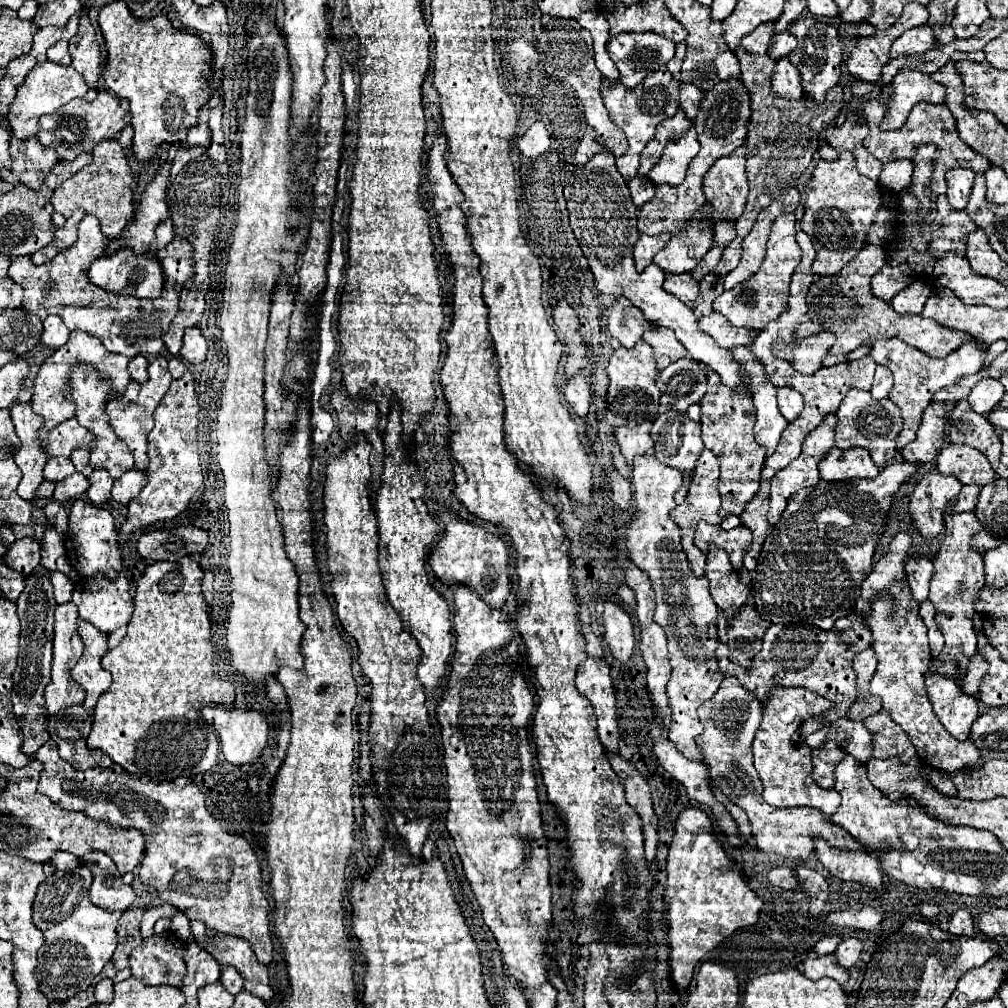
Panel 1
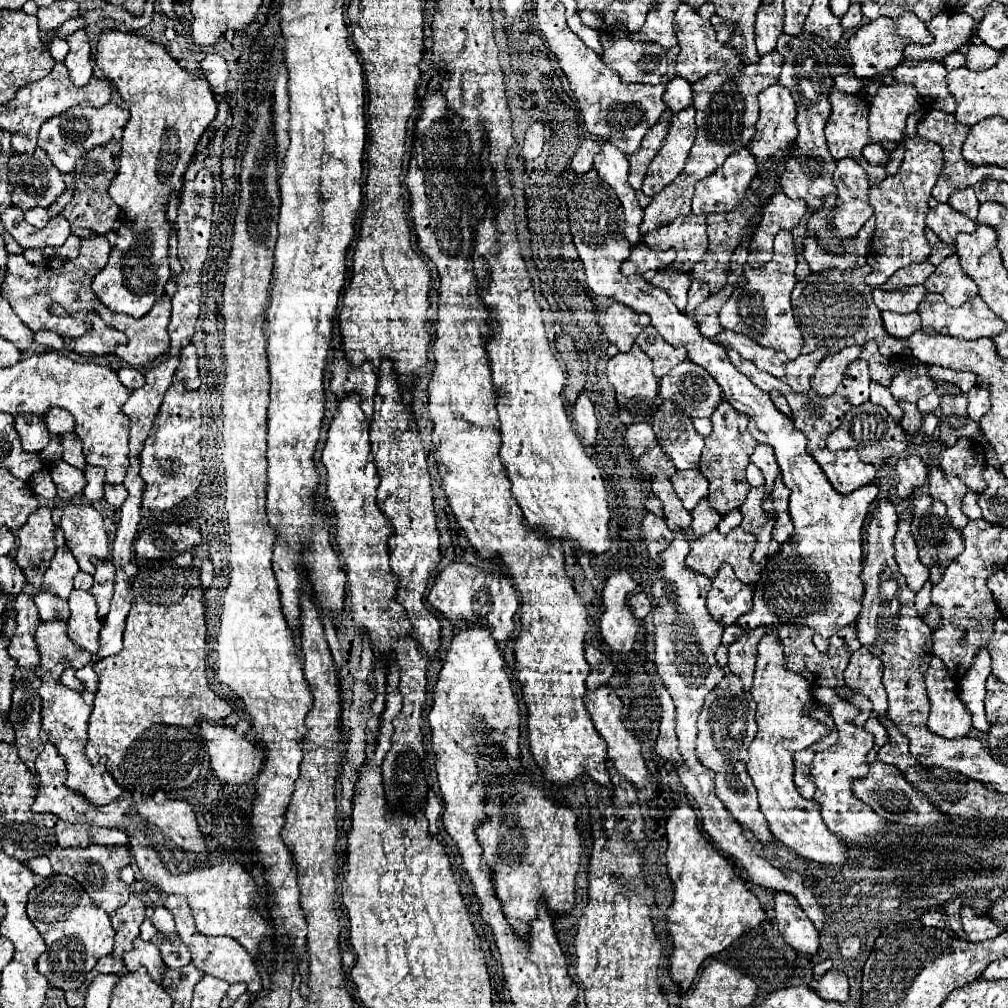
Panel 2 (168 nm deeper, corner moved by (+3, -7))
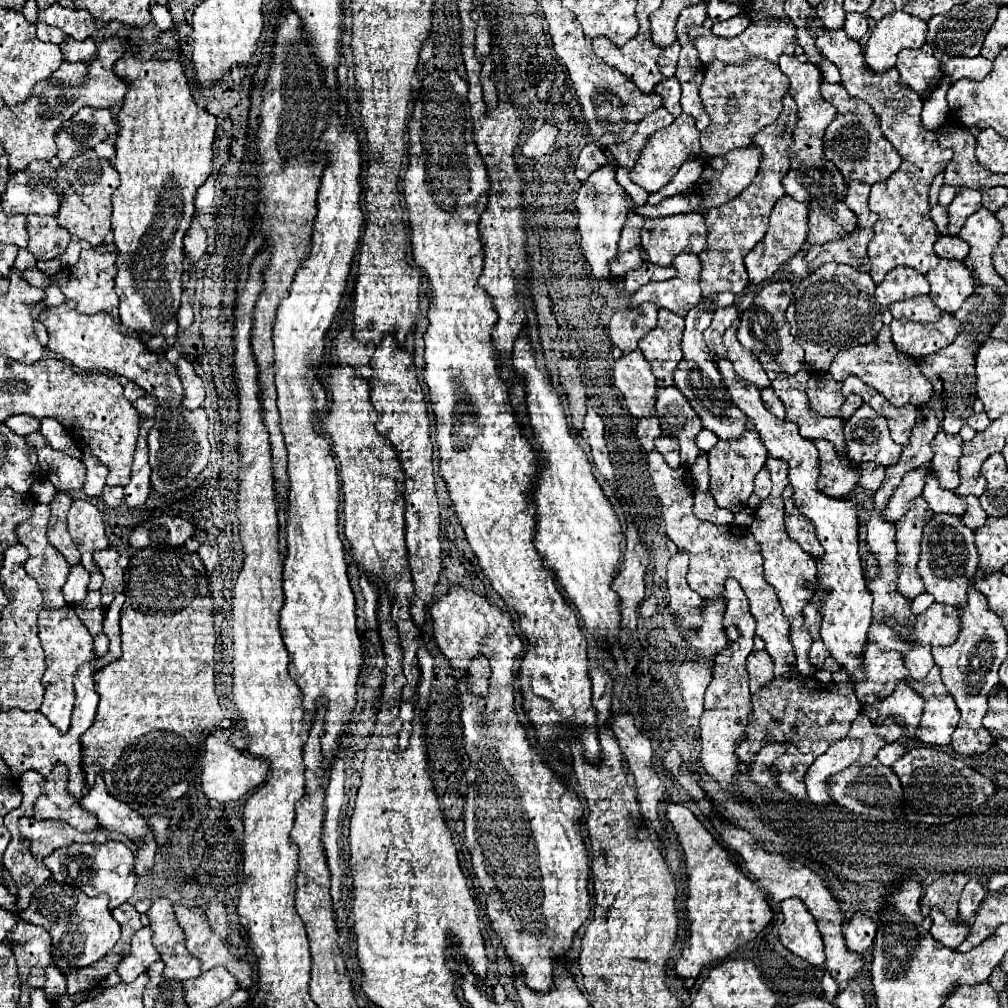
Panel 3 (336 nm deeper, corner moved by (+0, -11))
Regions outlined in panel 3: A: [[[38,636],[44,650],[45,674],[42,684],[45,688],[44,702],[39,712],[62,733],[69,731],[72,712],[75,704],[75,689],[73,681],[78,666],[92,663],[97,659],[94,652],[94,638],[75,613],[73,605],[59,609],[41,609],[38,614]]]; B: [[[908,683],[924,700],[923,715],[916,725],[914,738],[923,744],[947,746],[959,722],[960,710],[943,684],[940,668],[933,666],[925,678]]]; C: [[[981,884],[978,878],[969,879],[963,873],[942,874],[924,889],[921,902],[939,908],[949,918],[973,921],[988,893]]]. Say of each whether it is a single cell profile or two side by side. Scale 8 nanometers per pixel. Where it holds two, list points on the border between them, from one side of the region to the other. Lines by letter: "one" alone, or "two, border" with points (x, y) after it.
A: one
B: one
C: two, border (970, 879), (962, 887), (958, 897), (957, 913), (959, 916)

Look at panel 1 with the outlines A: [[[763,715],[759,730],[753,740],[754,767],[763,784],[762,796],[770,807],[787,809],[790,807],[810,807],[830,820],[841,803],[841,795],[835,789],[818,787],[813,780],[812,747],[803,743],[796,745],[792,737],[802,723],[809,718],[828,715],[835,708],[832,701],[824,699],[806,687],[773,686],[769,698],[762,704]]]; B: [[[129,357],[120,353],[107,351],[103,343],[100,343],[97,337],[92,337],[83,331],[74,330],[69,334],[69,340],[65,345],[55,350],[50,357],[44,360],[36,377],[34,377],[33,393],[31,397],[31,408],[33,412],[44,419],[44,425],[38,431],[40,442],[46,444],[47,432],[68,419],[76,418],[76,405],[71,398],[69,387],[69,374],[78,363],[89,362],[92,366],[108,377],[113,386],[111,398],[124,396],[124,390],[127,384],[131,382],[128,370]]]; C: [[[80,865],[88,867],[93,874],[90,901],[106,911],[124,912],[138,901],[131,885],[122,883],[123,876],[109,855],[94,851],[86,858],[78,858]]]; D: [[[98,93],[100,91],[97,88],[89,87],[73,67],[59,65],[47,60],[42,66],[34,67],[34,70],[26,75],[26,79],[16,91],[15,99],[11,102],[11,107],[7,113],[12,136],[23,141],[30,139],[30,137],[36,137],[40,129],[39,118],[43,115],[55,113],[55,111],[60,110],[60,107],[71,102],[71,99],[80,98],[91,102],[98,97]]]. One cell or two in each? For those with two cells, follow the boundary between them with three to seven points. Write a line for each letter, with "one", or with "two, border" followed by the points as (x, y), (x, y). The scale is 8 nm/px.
A: one
B: one
C: one
D: one

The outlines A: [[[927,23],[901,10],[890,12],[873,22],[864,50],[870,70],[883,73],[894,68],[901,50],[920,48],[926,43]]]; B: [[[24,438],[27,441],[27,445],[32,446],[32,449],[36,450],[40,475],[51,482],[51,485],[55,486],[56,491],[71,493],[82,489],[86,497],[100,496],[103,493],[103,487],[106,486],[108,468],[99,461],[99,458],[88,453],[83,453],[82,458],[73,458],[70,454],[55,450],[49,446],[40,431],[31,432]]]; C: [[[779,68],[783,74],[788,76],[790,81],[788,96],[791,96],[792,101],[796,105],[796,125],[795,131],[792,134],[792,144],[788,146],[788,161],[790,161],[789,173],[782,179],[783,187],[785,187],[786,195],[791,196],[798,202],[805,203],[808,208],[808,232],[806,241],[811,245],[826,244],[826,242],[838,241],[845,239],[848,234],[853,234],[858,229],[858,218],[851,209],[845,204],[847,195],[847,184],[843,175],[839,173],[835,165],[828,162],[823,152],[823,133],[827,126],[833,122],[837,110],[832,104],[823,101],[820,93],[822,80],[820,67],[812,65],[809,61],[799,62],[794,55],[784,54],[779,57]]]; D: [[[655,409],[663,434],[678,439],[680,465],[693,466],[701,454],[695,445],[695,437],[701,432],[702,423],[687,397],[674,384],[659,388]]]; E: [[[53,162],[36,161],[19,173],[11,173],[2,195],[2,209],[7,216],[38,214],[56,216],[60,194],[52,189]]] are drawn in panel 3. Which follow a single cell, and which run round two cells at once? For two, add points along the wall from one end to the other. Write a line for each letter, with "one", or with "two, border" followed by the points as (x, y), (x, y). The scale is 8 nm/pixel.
A: one
B: two, border (80, 458), (85, 469), (82, 488)
C: one
D: one
E: one

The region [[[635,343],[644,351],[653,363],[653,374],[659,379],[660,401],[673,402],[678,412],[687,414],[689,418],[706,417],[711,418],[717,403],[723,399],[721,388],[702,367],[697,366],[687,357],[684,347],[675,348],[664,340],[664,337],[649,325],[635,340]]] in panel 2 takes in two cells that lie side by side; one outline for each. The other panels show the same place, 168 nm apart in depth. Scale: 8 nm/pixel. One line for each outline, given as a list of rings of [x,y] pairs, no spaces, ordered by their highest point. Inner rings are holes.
[[[652,325],[647,326],[640,332],[635,343],[652,360],[653,374],[656,379],[662,379],[671,368],[688,359],[684,347],[675,348],[675,346],[666,342]]]
[[[687,359],[659,379],[660,401],[673,402],[689,418],[711,418],[723,399],[721,388],[702,367]]]

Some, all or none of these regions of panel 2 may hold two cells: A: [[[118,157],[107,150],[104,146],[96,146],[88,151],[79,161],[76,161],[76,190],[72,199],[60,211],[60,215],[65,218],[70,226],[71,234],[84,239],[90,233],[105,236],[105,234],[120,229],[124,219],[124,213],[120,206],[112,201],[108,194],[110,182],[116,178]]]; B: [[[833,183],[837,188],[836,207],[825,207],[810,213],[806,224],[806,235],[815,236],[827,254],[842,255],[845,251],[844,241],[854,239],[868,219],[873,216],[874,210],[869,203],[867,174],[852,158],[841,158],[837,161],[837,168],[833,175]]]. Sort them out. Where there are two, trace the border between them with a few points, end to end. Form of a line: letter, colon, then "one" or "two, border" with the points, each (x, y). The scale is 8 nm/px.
A: one
B: one

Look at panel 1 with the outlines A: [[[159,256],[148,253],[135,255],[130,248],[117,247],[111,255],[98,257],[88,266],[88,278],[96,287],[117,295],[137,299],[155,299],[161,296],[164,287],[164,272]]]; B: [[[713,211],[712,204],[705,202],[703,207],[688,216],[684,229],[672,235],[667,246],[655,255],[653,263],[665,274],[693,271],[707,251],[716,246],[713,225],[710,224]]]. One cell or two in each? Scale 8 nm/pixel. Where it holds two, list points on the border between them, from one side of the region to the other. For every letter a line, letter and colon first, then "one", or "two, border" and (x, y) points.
A: one
B: one

